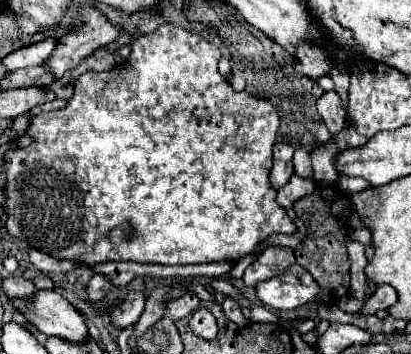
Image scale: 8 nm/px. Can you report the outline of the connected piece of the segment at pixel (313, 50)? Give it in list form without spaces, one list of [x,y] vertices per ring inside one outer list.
[[[301,45],[295,53],[295,65],[301,73],[309,75],[311,79],[319,79],[323,75],[327,75],[331,71],[331,63],[329,57],[325,53],[321,53],[317,47],[309,47],[309,45]]]

